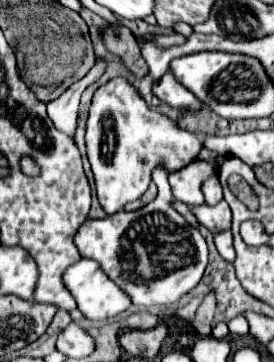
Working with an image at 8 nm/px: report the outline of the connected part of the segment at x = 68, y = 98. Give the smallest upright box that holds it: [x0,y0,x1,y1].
[47,59,107,135]

